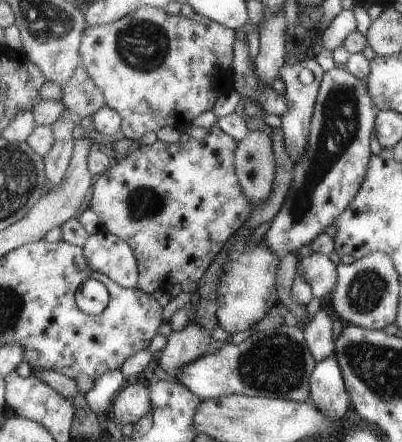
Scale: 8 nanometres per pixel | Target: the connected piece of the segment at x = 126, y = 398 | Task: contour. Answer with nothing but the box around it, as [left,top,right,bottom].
[112,383,150,425]

